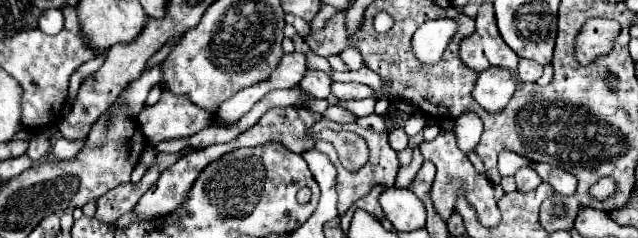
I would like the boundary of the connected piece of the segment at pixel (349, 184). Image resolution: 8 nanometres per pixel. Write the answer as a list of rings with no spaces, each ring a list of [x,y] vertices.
[[[322,117],[322,119],[312,127],[312,133],[320,133],[324,127],[334,129],[334,131],[354,131],[354,133],[358,133],[360,137],[364,137],[364,141],[368,143],[368,149],[370,149],[370,159],[368,159],[368,163],[366,163],[360,171],[350,173],[350,171],[342,169],[342,165],[340,165],[340,161],[338,161],[338,157],[336,157],[334,147],[332,147],[330,143],[326,143],[326,141],[316,139],[316,149],[322,151],[322,153],[326,153],[326,155],[332,159],[332,163],[338,167],[338,183],[336,183],[336,191],[338,191],[338,211],[340,211],[340,217],[342,217],[342,215],[348,211],[348,207],[354,205],[354,203],[356,203],[358,199],[362,199],[364,195],[368,195],[368,193],[372,191],[372,187],[376,187],[376,185],[394,185],[394,181],[396,181],[396,173],[398,173],[398,167],[400,167],[400,165],[398,165],[396,151],[392,151],[390,143],[388,143],[388,133],[368,131],[368,129],[362,129],[362,127],[356,125],[356,123],[338,125],[338,123],[334,123],[334,121],[326,119],[326,117]]]

